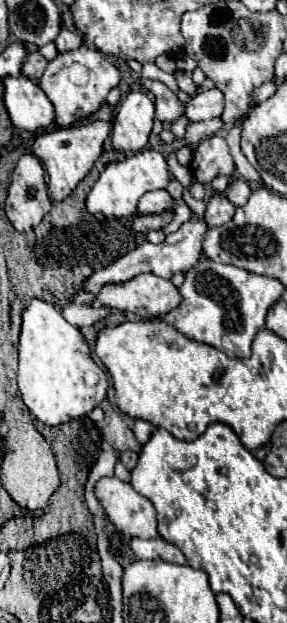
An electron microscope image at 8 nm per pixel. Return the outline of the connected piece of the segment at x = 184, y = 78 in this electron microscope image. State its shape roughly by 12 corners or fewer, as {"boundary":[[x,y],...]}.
{"boundary":[[177,71],[175,79],[183,93],[189,97],[197,93],[189,73]]}

